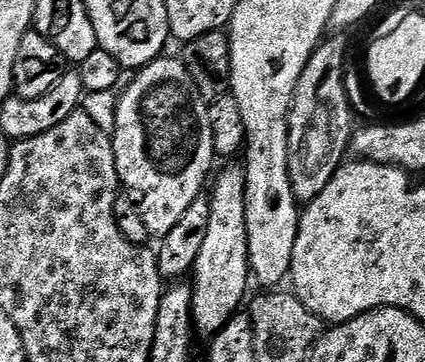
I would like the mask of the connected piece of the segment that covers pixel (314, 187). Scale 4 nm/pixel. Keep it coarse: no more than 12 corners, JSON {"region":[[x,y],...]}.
{"region":[[345,37],[308,60],[290,109],[288,176],[328,188],[356,126]]}

